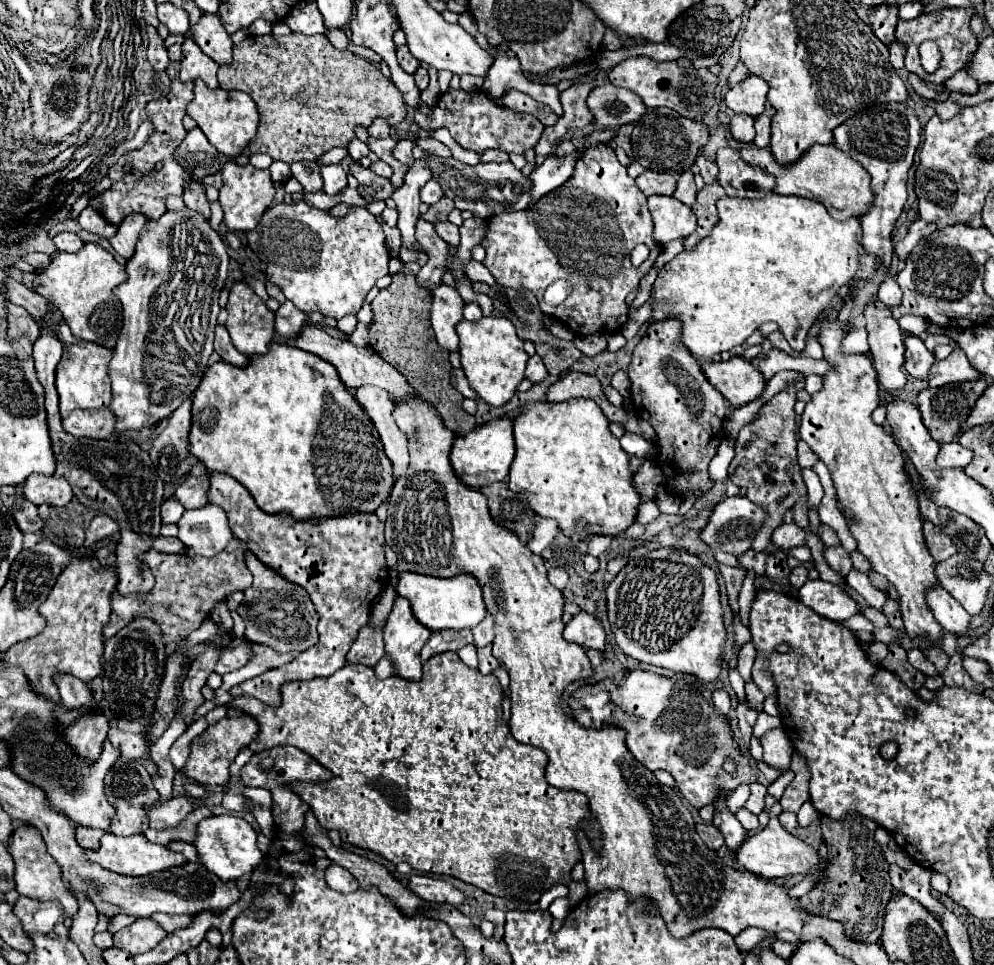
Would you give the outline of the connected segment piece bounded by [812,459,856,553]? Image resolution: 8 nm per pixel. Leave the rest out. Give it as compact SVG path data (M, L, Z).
M818 459L814 465L812 465L812 471L820 477L820 483L824 487L824 497L820 501L820 507L818 507L818 515L820 515L820 521L830 525L836 533L838 533L838 539L840 539L840 545L852 553L856 551L856 539L852 539L852 535L848 535L848 525L846 525L846 519L840 515L838 507L836 507L836 489L834 489L834 483L830 479L830 473L828 473L828 467Z

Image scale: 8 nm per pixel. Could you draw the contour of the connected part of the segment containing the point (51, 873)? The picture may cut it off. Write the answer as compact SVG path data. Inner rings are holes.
M20 825L16 827L12 835L12 843L8 843L8 853L14 859L14 881L16 881L16 891L24 897L32 897L38 901L60 901L64 907L64 913L68 917L76 915L78 911L78 901L72 899L72 893L68 891L68 883L62 879L58 863L50 857L46 851L46 845L42 841L42 835L36 827L32 825Z

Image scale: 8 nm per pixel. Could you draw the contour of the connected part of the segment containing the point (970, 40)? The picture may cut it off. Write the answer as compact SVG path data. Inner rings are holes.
M968 7L968 9L938 9L938 11L932 11L932 13L924 13L912 21L902 21L898 19L898 25L896 25L896 39L898 43L902 43L906 47L906 55L904 55L904 63L906 63L906 69L916 73L922 81L930 81L934 85L944 85L946 79L950 79L956 71L960 71L962 67L966 67L966 63L970 61L970 57L976 53L976 47L978 47L978 41L970 29L970 19L974 15L974 9ZM922 41L934 41L938 43L940 51L942 51L942 61L940 61L940 69L932 75L928 75L922 65L920 65L920 57L918 57L918 45Z

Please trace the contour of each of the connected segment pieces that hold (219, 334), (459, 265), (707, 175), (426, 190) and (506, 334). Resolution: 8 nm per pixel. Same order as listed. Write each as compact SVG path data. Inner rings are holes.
M216 325L214 349L216 349L216 353L218 353L224 361L228 361L228 363L232 363L232 365L236 365L236 367L244 367L244 365L248 363L248 357L242 355L242 353L230 343L230 335L228 335L228 331L226 331L224 325Z
M472 217L472 219L466 219L464 225L460 227L460 245L458 245L458 255L454 257L454 265L452 265L452 275L456 279L464 279L466 277L466 271L464 271L464 265L466 261L472 259L470 251L474 245L478 245L484 237L484 221L478 219L478 217Z
M698 155L694 163L696 163L696 167L700 169L700 175L702 175L704 183L706 183L706 185L714 183L714 161L710 161L710 159L704 157L704 155Z
M432 179L432 181L428 181L428 183L422 187L422 191L420 191L420 201L426 203L426 205L434 205L434 203L438 203L438 201L442 199L442 195L444 195L442 187Z
M482 317L480 321L460 321L456 325L460 337L460 361L470 381L470 387L488 403L504 405L516 393L516 387L524 379L528 355L522 349L522 339L516 335L514 325L506 317Z

